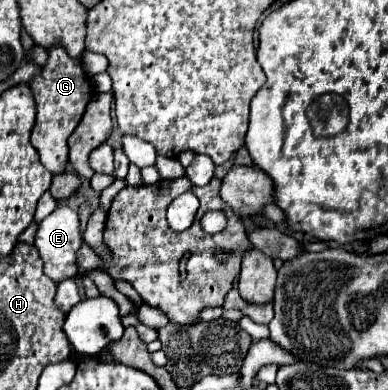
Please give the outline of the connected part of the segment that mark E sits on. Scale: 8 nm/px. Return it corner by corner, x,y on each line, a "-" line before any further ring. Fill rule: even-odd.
67,204
57,206
37,228
35,234
35,248
39,250
39,256
45,264
45,274
53,278
53,282
63,282
67,278
77,276
77,250
83,244
81,228
79,228
79,214
69,208

